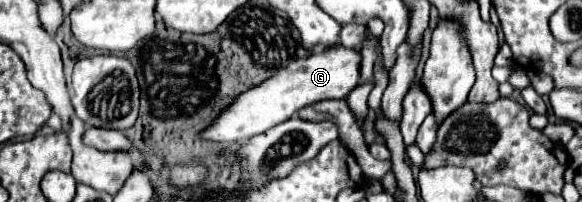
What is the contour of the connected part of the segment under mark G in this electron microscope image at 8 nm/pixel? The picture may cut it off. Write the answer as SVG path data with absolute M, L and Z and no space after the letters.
M318 44L316 52L311 53L308 58L290 62L274 76L238 94L234 102L226 106L226 110L222 110L222 114L218 114L214 122L200 132L200 138L212 142L248 142L256 134L262 134L268 128L278 126L278 122L286 122L304 106L322 100L344 98L356 88L358 76L360 76L360 54L356 50L344 48L342 44L334 48L324 48Z

